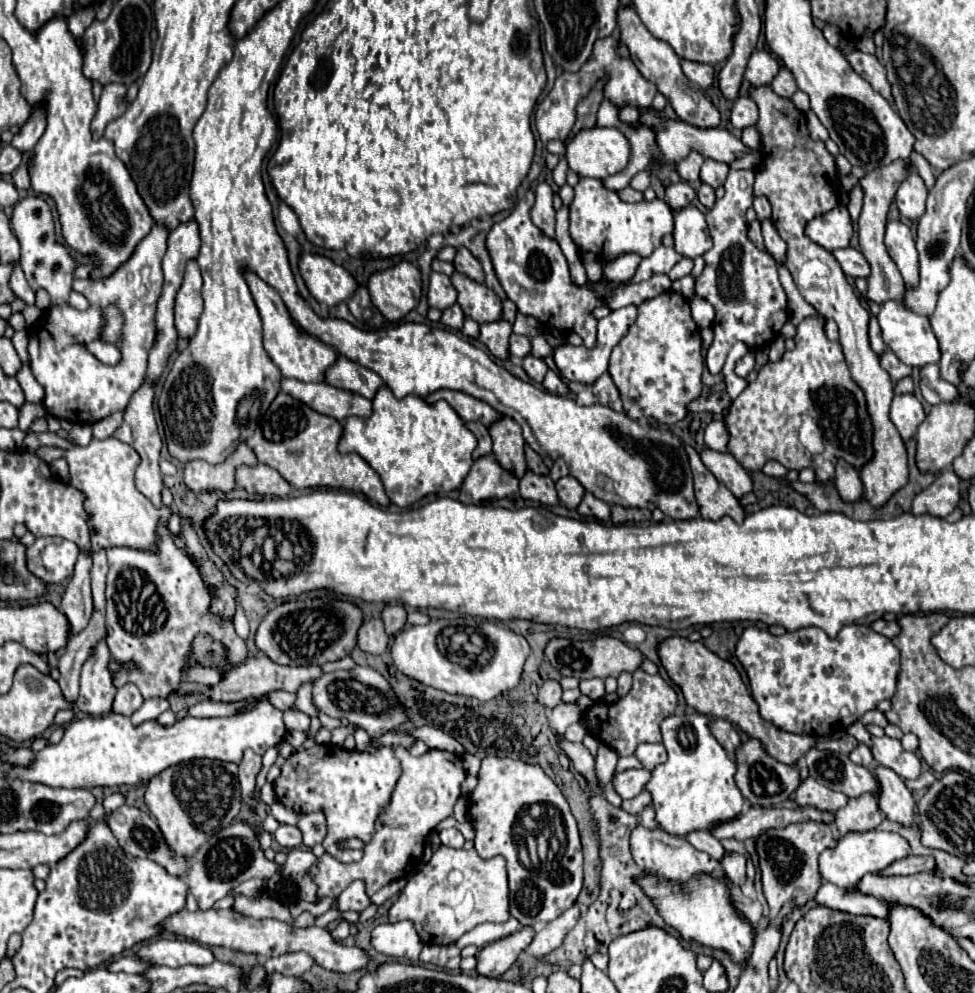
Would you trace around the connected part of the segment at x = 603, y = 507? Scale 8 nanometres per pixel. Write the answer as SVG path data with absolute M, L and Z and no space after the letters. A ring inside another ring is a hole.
M586 492L584 498L582 498L582 504L578 506L578 512L586 518L598 518L602 522L610 520L610 506L602 500L598 500L594 494Z

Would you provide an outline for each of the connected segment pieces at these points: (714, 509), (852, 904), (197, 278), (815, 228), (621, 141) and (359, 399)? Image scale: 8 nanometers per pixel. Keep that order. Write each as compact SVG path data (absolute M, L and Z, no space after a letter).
M686 446L686 450L690 456L690 468L694 474L696 500L698 500L698 506L702 508L700 516L706 520L712 520L712 522L716 522L724 516L730 516L736 522L742 522L746 512L744 512L740 500L714 478L714 474L702 464L702 460L694 448Z
M830 882L822 884L816 896L816 902L834 910L854 914L854 916L874 916L882 920L888 920L890 916L886 902L874 900L872 896L862 896L860 892L854 892L854 888L848 888L848 890L834 888L834 884Z
M190 260L186 264L184 282L176 294L176 306L174 306L178 336L190 338L198 328L198 320L202 314L200 290L202 290L202 274L200 274L198 262Z
M838 206L818 218L814 218L806 226L806 234L816 244L824 246L826 250L838 250L850 246L852 236L852 222L848 216L846 206Z
M596 126L596 128L580 130L566 144L564 158L568 162L568 170L576 172L578 176L588 176L588 178L604 180L604 178L620 172L626 166L628 154L630 154L630 142L628 142L628 138L618 128L600 128L600 126Z
M282 380L282 390L310 408L314 408L320 414L326 414L330 418L336 418L338 422L344 422L350 416L368 418L372 414L372 402L364 396L358 396L354 392L346 392L340 388L334 388L326 382L300 382L300 380Z

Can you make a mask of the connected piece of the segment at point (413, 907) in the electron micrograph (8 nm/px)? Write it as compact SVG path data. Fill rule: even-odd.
M440 846L430 862L418 870L388 910L390 922L410 920L424 944L454 944L482 922L502 924L508 914L508 878L502 856L482 860L474 850Z

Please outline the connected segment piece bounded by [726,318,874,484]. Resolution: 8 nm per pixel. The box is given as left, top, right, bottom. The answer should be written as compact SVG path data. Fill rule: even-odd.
M806 318L798 326L798 334L794 336L794 342L796 342L794 350L786 350L782 360L768 362L766 366L762 366L756 380L750 382L744 388L744 392L732 402L730 414L726 416L726 426L730 432L728 452L738 460L738 464L742 464L750 472L762 470L762 466L768 460L778 460L788 470L812 468L816 472L816 482L828 484L830 480L834 480L834 468L836 468L836 462L840 458L856 470L862 470L874 458L872 418L868 414L864 390L850 376L840 342L830 342L824 336L822 324L816 318ZM802 416L812 416L818 420L820 430L822 430L824 440L826 440L822 454L810 454L804 448L804 444L798 440L798 428L802 424Z

